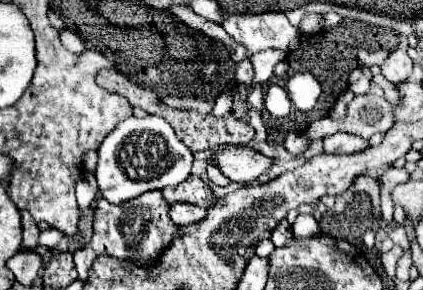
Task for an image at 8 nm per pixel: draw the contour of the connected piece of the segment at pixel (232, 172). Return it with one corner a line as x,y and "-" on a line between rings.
229,145
229,149
213,159
219,169
231,179
239,183
251,183
259,179
267,169
275,165
275,157
267,157
255,149

